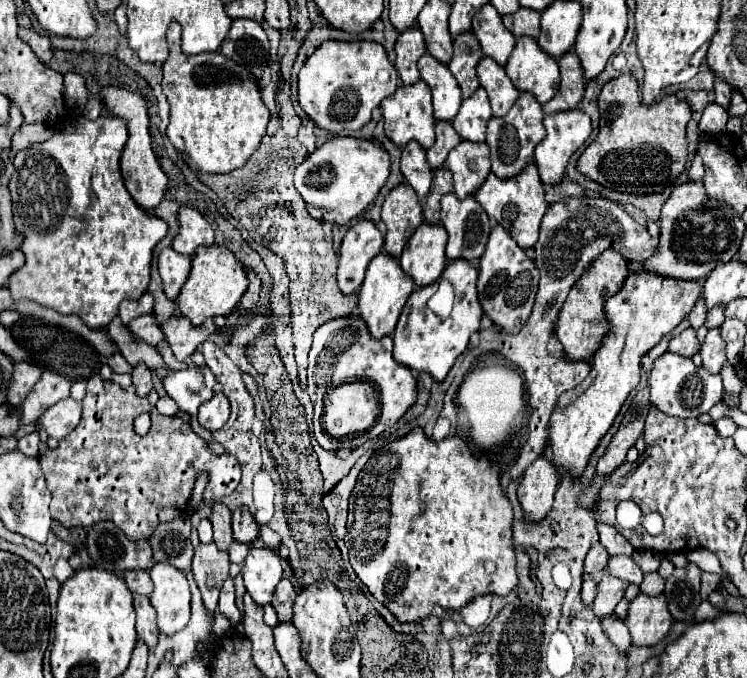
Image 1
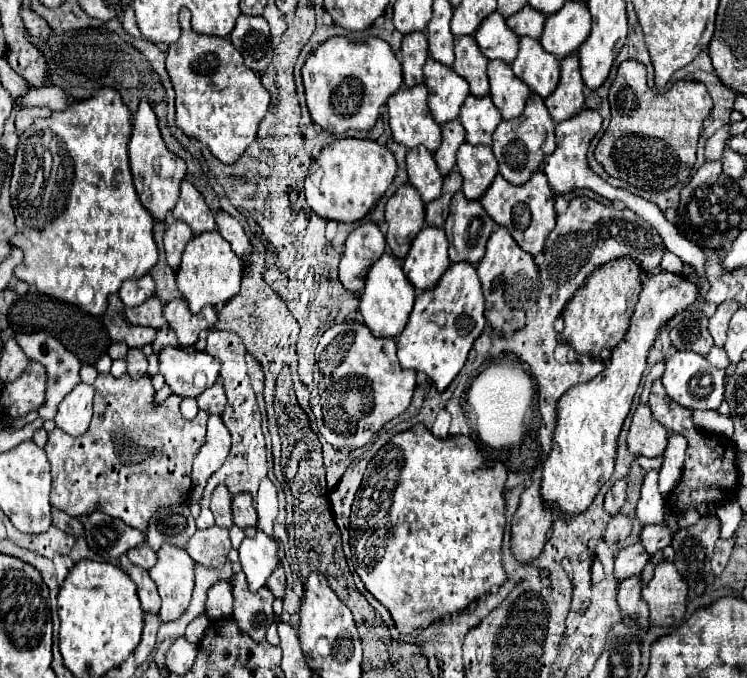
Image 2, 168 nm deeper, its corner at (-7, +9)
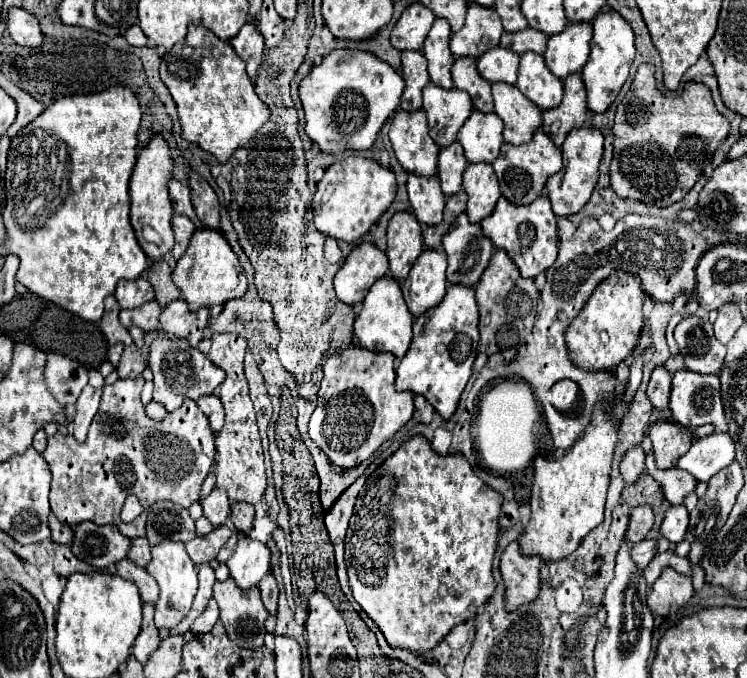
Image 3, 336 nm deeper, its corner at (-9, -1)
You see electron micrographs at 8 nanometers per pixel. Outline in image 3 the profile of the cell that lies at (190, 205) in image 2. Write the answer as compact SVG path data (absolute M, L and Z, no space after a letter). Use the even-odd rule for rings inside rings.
M170 178L168 180L168 192L170 192L170 200L172 200L174 212L188 216L196 224L196 228L202 228L202 222L196 218L194 206L190 202L190 188L184 182L180 182L176 178Z

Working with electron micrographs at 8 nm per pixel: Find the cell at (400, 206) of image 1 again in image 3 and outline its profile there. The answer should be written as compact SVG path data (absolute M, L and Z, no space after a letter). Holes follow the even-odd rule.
M398 212L388 224L388 250L390 274L398 282L406 280L412 264L424 250L422 226L410 212Z

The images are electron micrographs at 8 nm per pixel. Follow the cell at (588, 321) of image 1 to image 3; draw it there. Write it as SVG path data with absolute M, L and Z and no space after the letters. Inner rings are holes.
M628 272L610 274L610 278L594 290L592 298L584 304L584 310L572 320L572 326L568 326L566 330L566 346L572 364L590 372L612 370L628 354L632 354L644 326L642 302L644 292L640 288L640 278Z

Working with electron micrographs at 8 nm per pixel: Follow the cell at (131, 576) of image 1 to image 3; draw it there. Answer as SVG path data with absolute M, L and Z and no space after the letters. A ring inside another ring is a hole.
M134 538L132 544L130 544L130 550L128 550L128 558L138 564L138 566L146 566L148 564L148 558L150 558L150 544L146 538Z

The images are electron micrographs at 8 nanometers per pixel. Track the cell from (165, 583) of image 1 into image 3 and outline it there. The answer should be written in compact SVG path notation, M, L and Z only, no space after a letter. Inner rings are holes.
M164 540L156 546L152 546L152 560L146 566L148 574L152 574L160 586L160 596L156 602L156 612L154 612L154 622L158 628L172 628L176 626L188 612L194 600L194 594L198 590L198 578L196 578L196 566L190 560L184 542L174 542L174 540Z

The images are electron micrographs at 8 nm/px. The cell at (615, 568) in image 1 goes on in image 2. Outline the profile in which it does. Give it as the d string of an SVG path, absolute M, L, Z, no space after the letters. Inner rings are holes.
M664 524L646 526L642 530L638 542L644 546L648 556L654 556L658 550L662 550L662 548L666 548L670 544L670 530L664 528Z

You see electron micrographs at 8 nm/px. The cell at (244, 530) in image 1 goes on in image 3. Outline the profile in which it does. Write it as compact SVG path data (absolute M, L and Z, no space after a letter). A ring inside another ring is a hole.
M232 502L232 504L230 504L228 522L232 524L234 530L238 530L238 532L242 532L242 534L250 534L252 522L254 522L254 508L252 508L252 504Z

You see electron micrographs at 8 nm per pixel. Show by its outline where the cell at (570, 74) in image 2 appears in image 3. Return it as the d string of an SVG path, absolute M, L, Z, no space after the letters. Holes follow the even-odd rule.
M572 74L564 80L564 100L560 106L542 114L542 132L552 138L552 142L560 148L566 134L574 128L580 128L586 120L586 88L580 76Z

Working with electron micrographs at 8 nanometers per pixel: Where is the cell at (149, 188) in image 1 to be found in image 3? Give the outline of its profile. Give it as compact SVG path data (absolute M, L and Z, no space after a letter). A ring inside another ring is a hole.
M152 136L150 144L146 148L140 148L138 162L136 162L136 166L132 170L132 176L130 176L130 222L132 222L132 228L136 232L138 244L142 246L144 254L152 262L160 262L174 246L174 234L172 234L172 214L174 214L174 210L172 210L172 202L168 198L168 178L172 176L172 168L174 168L174 162L170 160L170 148L166 146L164 138ZM142 228L143 236L148 242L160 244L160 236L162 236L164 244L158 246L158 248L148 244L142 238Z

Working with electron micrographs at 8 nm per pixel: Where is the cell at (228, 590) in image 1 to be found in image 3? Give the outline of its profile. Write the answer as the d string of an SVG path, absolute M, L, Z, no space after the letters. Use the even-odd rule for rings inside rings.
M212 598L206 606L206 610L196 618L196 622L190 626L190 630L194 634L206 634L208 630L212 630L212 626L216 624L218 620L218 606L216 606L216 600Z

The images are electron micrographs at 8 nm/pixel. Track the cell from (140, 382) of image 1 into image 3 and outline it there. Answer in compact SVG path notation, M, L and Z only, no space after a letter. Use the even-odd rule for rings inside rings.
M132 344L126 346L120 358L120 364L116 366L116 372L120 378L138 378L142 374L142 370L146 368L146 360L142 356L142 352Z

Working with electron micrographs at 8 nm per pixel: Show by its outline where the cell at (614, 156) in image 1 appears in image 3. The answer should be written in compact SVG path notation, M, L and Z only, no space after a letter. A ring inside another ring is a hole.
M642 64L634 76L630 90L624 100L618 104L616 122L612 126L614 132L614 158L610 166L612 188L620 198L634 198L652 206L670 206L682 200L688 190L698 182L706 164L710 164L716 148L730 134L728 120L716 110L714 100L710 96L710 88L698 82L686 82L684 92L676 98L666 98L656 88L654 66Z

